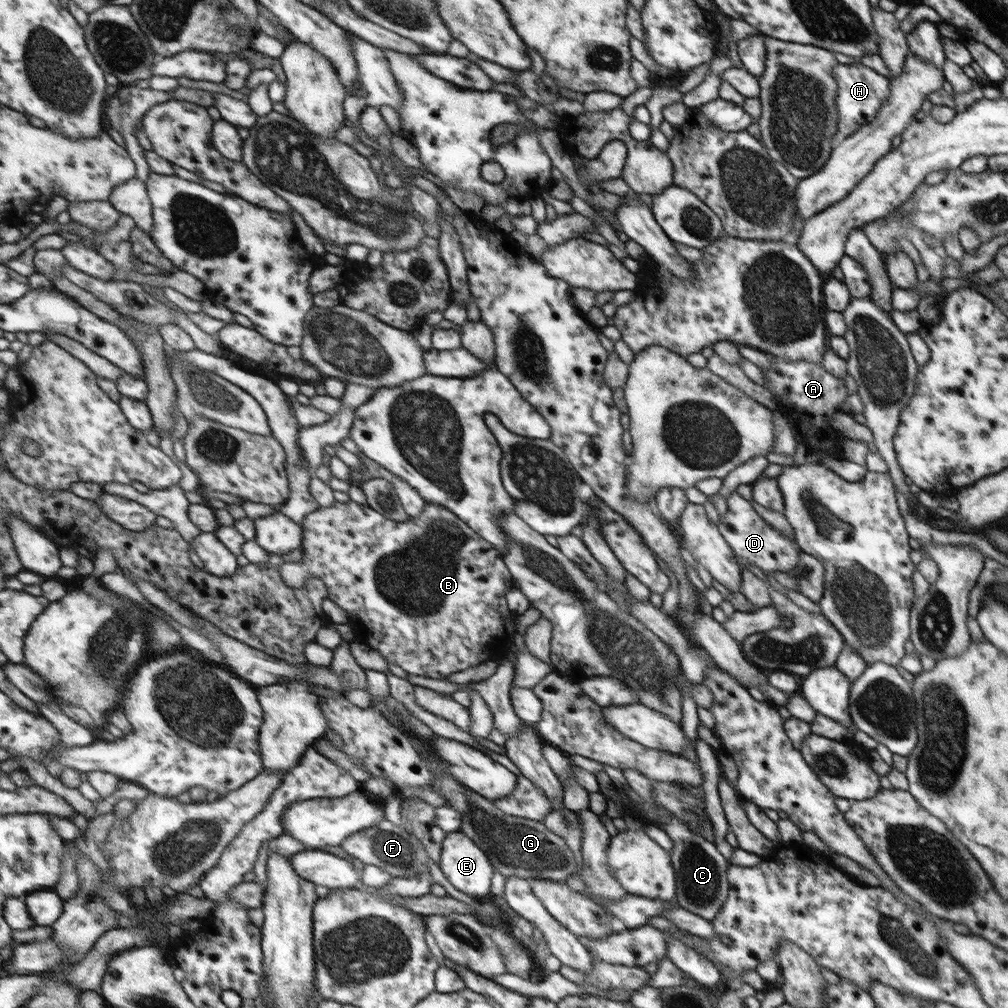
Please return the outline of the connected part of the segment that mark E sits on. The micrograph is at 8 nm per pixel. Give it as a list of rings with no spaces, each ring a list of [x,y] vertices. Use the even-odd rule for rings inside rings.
[[[460,830],[447,833],[438,865],[456,890],[477,900],[490,894],[490,878],[494,874],[490,861],[477,842]]]

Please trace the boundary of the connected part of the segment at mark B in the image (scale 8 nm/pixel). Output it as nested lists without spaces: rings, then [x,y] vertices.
[[[350,500],[347,502],[337,502],[334,506],[331,507],[322,507],[320,510],[313,512],[308,515],[308,518],[305,520],[305,538],[304,538],[304,546],[302,550],[305,551],[304,562],[302,563],[286,563],[280,569],[282,572],[282,578],[284,578],[285,582],[294,587],[294,588],[304,588],[306,584],[306,580],[313,577],[318,577],[324,580],[326,586],[329,589],[329,598],[338,604],[342,609],[344,609],[351,620],[351,622],[355,623],[358,628],[360,627],[362,630],[368,634],[366,641],[370,644],[370,648],[377,650],[383,658],[387,662],[392,662],[403,668],[409,674],[417,674],[418,676],[427,676],[428,678],[438,678],[438,680],[447,679],[450,674],[454,674],[454,672],[460,672],[460,670],[466,670],[470,668],[470,666],[476,666],[476,664],[480,664],[480,662],[484,662],[484,660],[488,660],[488,658],[492,658],[495,656],[496,660],[502,658],[507,654],[507,651],[511,650],[513,647],[513,637],[517,633],[516,629],[516,614],[514,612],[510,612],[510,608],[508,608],[508,604],[506,604],[506,598],[502,600],[502,594],[506,594],[510,588],[512,588],[512,574],[508,572],[509,568],[505,565],[503,557],[500,556],[498,548],[496,548],[493,544],[490,544],[484,537],[480,536],[478,532],[474,530],[474,528],[470,527],[469,524],[466,524],[466,521],[463,521],[456,513],[452,512],[449,508],[446,508],[444,505],[434,504],[434,503],[425,503],[420,511],[418,516],[415,516],[413,519],[409,518],[405,521],[398,520],[390,520],[389,517],[386,517],[384,514],[379,513],[377,509],[370,508],[368,504],[358,504],[358,502],[354,500]]]

